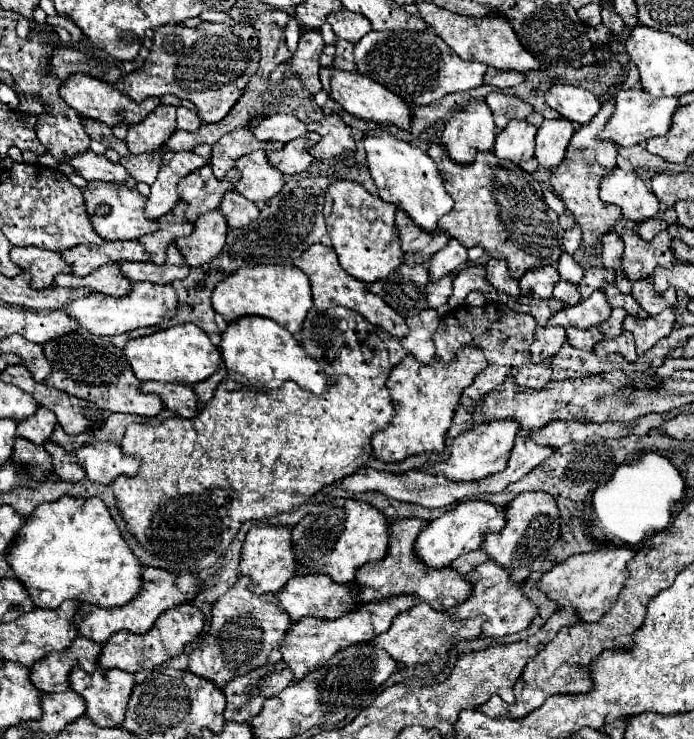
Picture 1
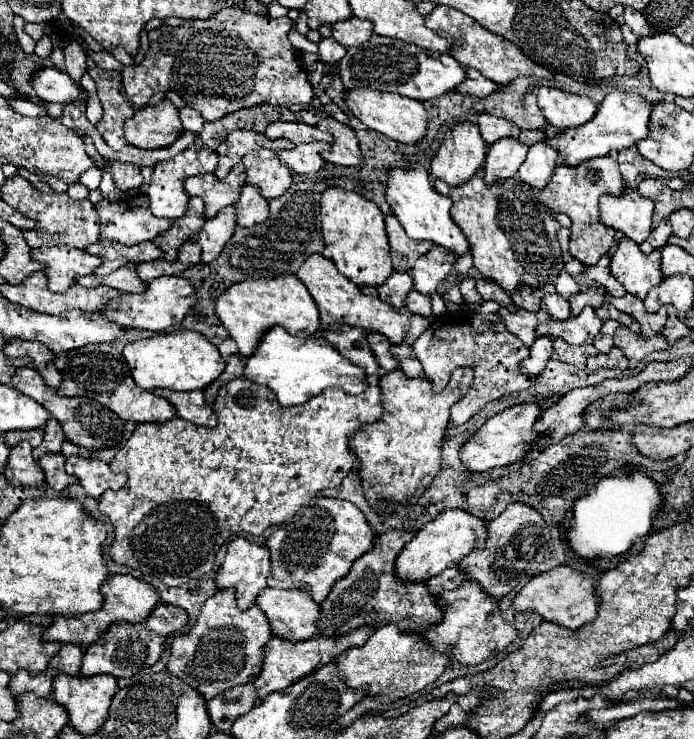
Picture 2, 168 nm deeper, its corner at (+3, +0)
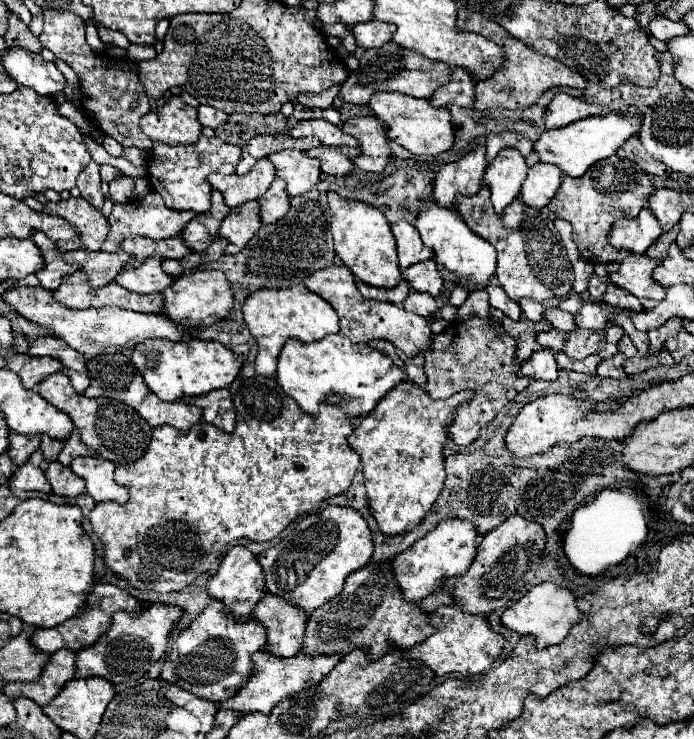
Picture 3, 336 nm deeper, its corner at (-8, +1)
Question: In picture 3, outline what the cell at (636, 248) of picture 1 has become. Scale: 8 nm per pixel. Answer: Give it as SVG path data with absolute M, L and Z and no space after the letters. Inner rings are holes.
M645 254L627 256L621 262L619 272L609 274L609 280L611 280L611 284L615 284L615 286L627 290L629 294L633 294L635 298L639 298L639 302L643 304L645 310L651 310L665 296L665 288L655 284L655 280L651 280L651 272L657 264L659 264L659 260L651 260Z

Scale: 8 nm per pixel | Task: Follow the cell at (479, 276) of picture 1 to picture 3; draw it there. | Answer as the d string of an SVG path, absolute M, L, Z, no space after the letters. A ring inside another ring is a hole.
M485 290L469 294L465 304L457 310L457 318L461 318L461 320L467 320L471 316L479 316L479 318L489 316L489 296Z

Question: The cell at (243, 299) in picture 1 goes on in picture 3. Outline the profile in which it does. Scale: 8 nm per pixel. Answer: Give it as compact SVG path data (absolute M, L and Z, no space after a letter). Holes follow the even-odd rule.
M303 284L293 288L283 288L283 290L263 288L263 292L253 292L247 304L243 304L243 314L251 334L257 338L257 344L259 344L255 370L257 374L267 378L275 376L277 358L287 340L299 340L303 344L309 344L325 338L327 334L339 332L337 312L323 298L315 296L313 292L307 292Z

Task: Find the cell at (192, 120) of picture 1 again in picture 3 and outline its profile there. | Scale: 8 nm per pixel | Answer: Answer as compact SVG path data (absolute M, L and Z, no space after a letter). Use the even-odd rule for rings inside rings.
M199 106L199 122L203 126L209 126L209 128L217 128L219 124L223 124L229 116L221 110L215 110L211 106Z

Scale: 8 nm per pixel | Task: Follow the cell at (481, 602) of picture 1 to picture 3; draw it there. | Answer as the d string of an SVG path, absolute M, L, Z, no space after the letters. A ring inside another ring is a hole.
M457 604L441 606L429 616L429 624L435 626L435 634L427 640L403 652L405 660L419 660L433 670L435 676L447 674L461 674L461 676L475 676L487 672L501 656L501 648L505 644L503 636L495 634L485 616L471 616L459 610Z

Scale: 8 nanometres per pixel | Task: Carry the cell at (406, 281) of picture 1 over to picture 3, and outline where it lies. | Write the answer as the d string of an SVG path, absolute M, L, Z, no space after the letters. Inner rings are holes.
M355 278L355 282L357 282L359 292L361 292L365 298L383 300L383 302L393 302L393 304L397 304L397 306L403 304L403 300L407 298L407 294L409 294L409 290L411 290L411 288L407 288L407 284L403 284L403 282L399 282L399 286L395 286L395 288L375 288L375 286L369 286L369 284L361 282L359 278Z

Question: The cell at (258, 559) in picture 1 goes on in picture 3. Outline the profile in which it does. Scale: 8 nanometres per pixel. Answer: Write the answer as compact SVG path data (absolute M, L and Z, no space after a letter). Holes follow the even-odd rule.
M233 546L221 560L217 572L207 580L207 594L223 602L225 612L229 612L237 622L249 620L253 606L267 594L263 582L263 568L259 568L257 558L245 546Z

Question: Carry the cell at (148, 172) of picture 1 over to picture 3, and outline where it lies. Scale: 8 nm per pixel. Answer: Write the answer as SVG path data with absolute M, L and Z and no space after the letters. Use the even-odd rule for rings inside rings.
M125 176L125 178L109 182L109 194L107 196L109 196L109 200L113 204L123 204L123 202L127 202L127 200L133 198L133 188L135 188L133 178Z

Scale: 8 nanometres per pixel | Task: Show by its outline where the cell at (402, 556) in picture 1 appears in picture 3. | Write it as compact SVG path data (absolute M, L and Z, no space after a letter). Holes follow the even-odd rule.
M373 564L349 574L343 592L309 614L301 652L307 656L319 656L347 654L353 648L361 648L371 660L379 660L395 648L413 648L431 636L433 630L427 614L415 602L403 600L403 594L395 586L391 566Z

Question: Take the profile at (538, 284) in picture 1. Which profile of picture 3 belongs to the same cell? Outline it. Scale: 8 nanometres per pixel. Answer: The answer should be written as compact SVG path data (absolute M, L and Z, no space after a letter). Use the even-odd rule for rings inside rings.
M519 300L521 312L527 320L531 322L539 322L543 318L543 310L545 310L545 302L533 302L533 300Z

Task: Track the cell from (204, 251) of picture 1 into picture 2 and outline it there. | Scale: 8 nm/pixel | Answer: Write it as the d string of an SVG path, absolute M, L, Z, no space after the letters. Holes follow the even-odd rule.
M224 207L212 219L206 219L206 223L196 233L196 239L194 239L202 247L204 263L210 263L220 255L222 247L228 243L234 229L236 229L234 207Z

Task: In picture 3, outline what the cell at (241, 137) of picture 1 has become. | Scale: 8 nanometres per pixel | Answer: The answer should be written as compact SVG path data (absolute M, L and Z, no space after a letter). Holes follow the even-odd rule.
M275 134L275 136L255 136L247 142L247 146L243 146L243 156L237 164L237 174L247 174L253 164L273 152L285 150L285 148L297 148L297 150L311 150L315 146L319 146L321 142L315 138L291 138L287 134Z

